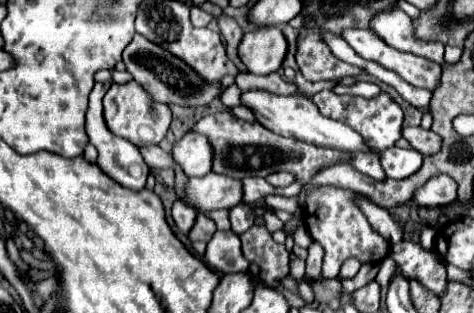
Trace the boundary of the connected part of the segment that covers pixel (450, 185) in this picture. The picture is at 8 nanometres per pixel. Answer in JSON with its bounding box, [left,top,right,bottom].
[413,174,457,206]

